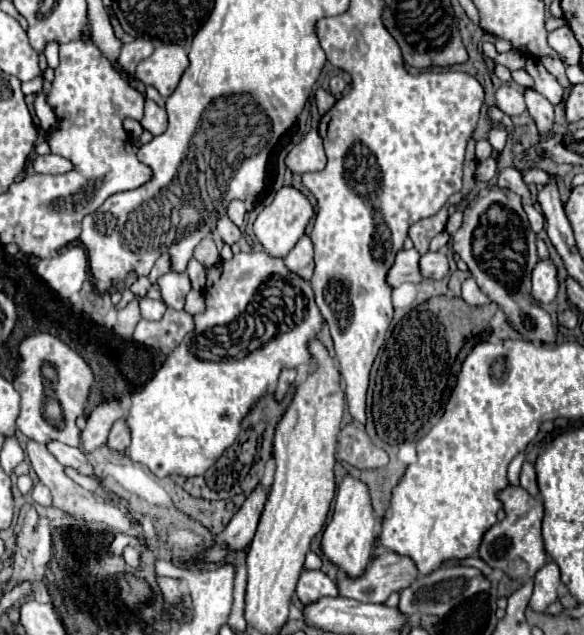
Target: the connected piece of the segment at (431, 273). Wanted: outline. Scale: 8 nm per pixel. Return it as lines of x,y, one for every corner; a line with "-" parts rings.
428,251
420,259
420,271
424,279
444,279
448,275
448,257
440,251

